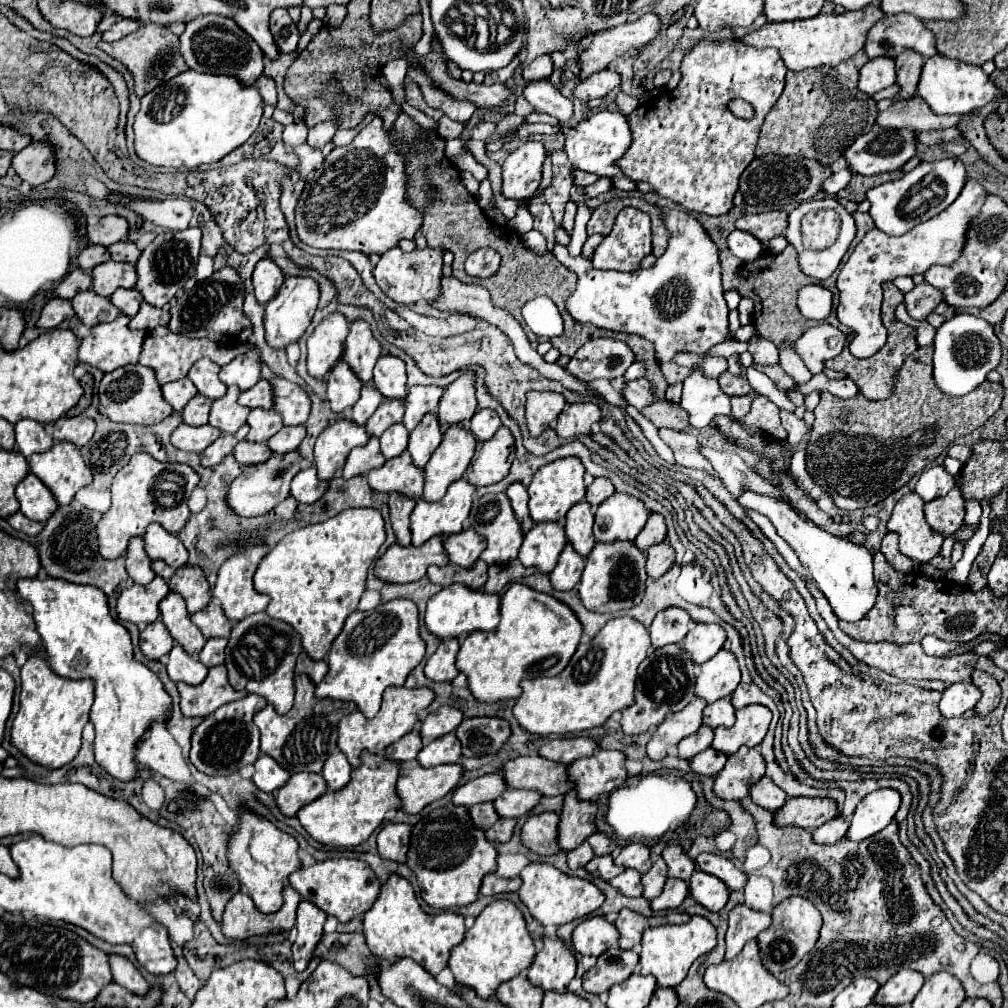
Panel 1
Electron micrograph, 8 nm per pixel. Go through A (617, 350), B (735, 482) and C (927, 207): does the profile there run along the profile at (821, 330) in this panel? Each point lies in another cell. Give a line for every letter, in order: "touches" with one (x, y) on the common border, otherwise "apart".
A: apart
B: apart
C: apart

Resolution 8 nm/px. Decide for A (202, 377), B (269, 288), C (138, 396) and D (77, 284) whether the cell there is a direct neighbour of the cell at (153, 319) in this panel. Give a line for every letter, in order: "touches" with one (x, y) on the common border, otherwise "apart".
A: apart
B: apart
C: apart
D: apart

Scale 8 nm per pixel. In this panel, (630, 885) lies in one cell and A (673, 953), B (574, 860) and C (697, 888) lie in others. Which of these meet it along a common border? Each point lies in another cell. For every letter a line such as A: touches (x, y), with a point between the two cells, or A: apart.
A: apart
B: apart
C: apart

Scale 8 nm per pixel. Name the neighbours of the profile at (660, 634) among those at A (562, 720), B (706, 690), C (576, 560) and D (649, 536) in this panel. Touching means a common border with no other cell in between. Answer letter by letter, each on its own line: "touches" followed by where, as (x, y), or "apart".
A: touches (650, 637)
B: apart
C: apart
D: apart

